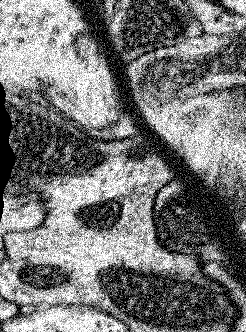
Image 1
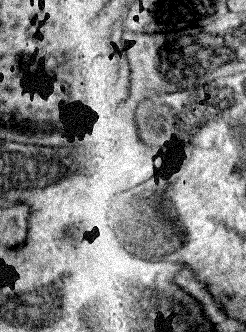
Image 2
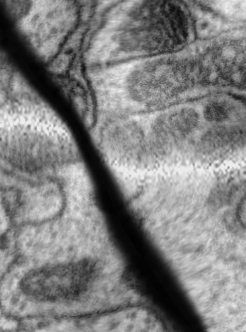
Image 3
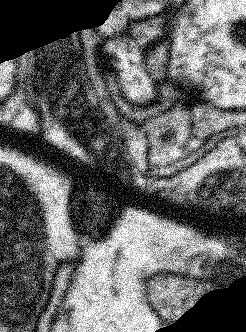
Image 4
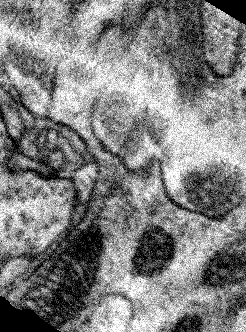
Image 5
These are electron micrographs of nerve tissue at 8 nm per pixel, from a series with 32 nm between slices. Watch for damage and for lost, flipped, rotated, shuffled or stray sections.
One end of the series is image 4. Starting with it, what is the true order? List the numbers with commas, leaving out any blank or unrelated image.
4, 2, 3, 1, 5

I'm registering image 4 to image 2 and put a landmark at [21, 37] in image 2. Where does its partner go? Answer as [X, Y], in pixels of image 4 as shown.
[179, 28]

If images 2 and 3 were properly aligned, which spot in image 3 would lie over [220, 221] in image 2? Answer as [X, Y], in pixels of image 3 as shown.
[198, 250]

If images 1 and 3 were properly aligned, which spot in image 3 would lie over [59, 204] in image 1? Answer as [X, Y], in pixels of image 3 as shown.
[68, 188]

